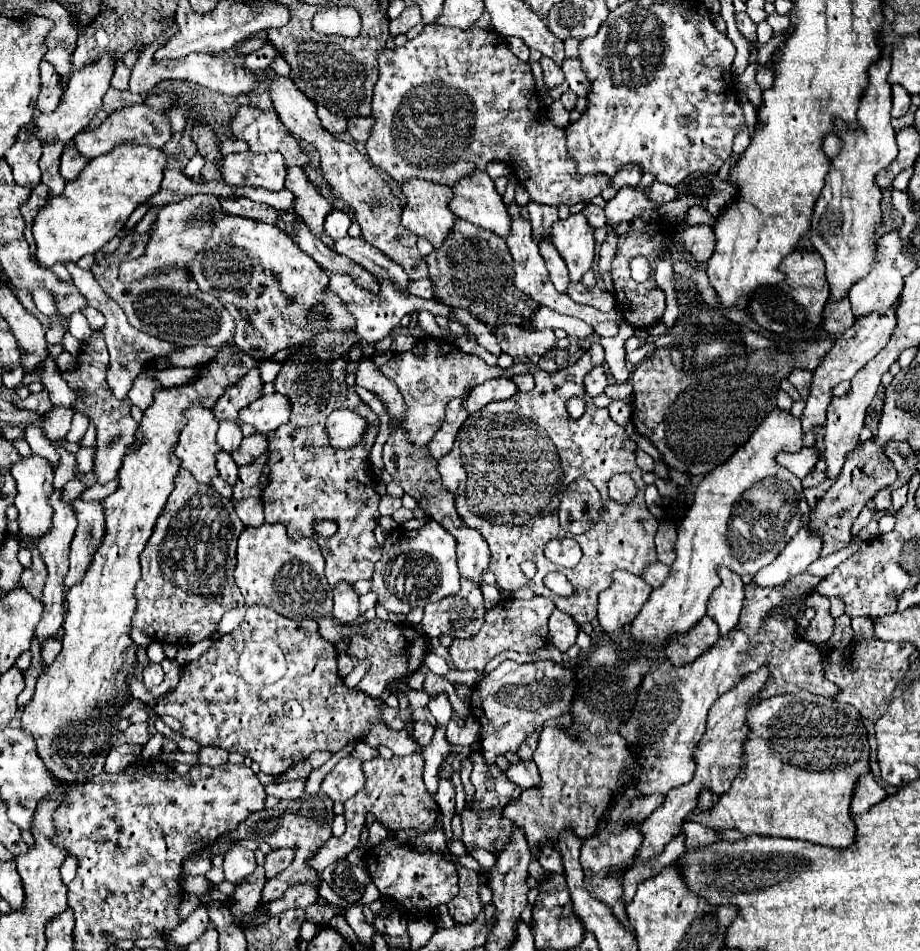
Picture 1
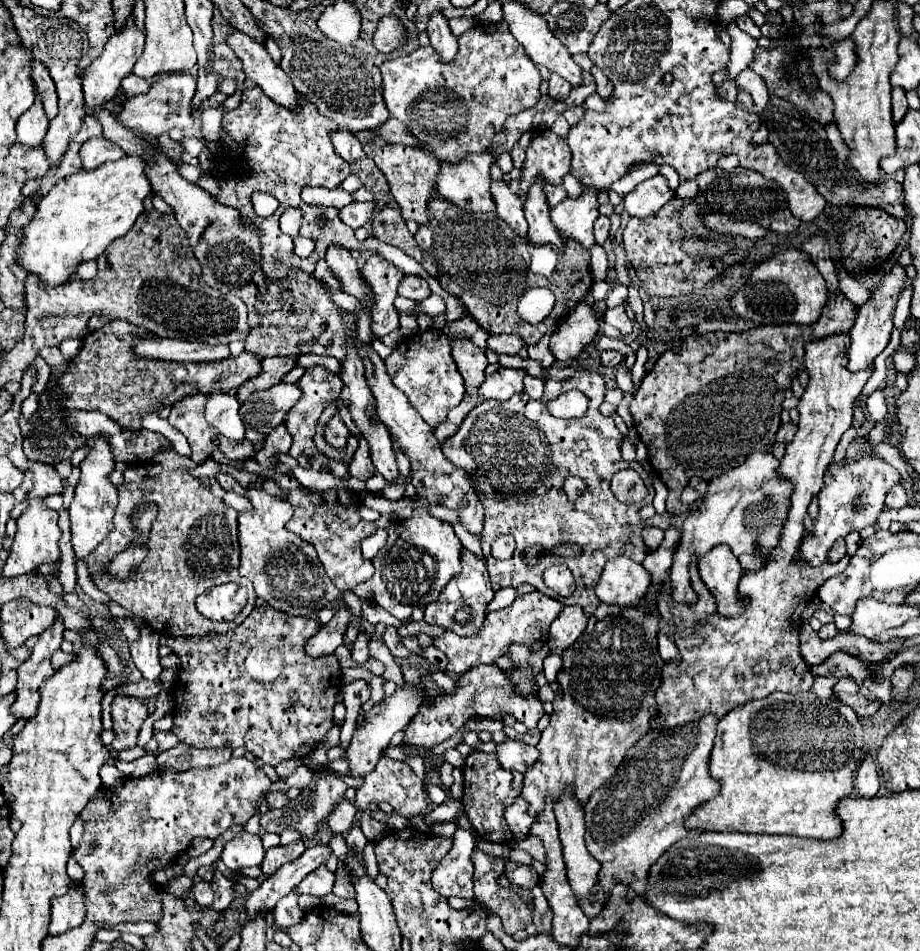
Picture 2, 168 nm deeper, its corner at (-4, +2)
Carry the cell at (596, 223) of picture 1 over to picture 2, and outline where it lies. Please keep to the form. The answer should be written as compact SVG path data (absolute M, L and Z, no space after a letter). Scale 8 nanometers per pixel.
M600 216L596 220L596 224L594 224L594 240L596 240L596 244L602 246L608 240L608 232L610 232L610 220L608 220L608 216Z

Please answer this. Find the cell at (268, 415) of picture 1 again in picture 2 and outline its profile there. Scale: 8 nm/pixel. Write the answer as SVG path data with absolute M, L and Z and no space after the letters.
M280 382L268 390L254 392L240 404L240 416L246 428L254 428L262 434L276 428L288 414L288 410L300 400L302 392L298 384Z

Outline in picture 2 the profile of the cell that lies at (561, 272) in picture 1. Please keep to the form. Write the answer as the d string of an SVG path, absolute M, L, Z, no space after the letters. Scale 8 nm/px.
M538 180L538 184L532 184L528 188L528 194L524 200L524 216L528 222L528 240L532 244L550 244L554 248L562 248L562 240L550 220L550 206L548 206L548 200L546 200L542 188L544 188L544 184L542 184L542 180Z

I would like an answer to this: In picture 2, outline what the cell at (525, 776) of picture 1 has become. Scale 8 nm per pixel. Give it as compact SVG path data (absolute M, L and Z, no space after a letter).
M506 738L496 746L496 756L502 768L524 774L538 760L538 748L520 740Z

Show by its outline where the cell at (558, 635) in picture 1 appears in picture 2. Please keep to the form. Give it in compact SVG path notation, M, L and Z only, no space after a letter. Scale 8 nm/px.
M566 606L560 612L560 616L550 624L550 630L548 630L550 646L566 650L586 630L586 622L588 622L588 618L584 616L582 608Z

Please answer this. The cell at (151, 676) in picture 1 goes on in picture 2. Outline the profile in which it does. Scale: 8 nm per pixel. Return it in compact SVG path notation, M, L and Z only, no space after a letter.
M144 626L140 630L140 638L130 642L130 656L146 680L156 680L162 672L158 642L160 642L160 634L154 632L150 626Z

